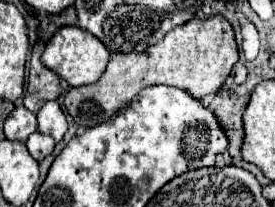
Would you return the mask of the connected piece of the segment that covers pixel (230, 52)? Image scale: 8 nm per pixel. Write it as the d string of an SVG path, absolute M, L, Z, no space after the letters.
M209 16L205 20L193 18L189 24L181 24L173 28L167 36L163 36L153 48L145 52L115 52L107 64L103 76L87 84L89 90L69 90L65 94L65 108L73 116L79 126L95 126L109 120L119 106L127 104L133 96L137 96L143 88L155 84L177 86L189 90L197 100L207 94L217 92L225 78L231 74L231 68L239 60L235 34L231 24L223 16Z

